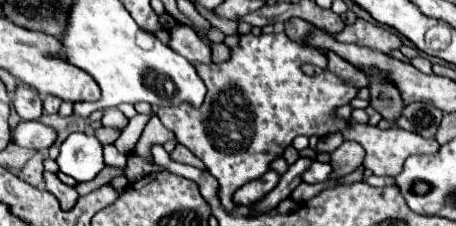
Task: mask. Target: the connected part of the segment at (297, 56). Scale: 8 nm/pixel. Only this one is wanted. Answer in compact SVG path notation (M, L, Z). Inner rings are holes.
M283 31L259 37L253 33L241 35L239 43L231 47L229 61L193 63L193 67L207 87L203 105L195 109L189 103L181 103L179 107L157 109L157 117L219 181L219 199L225 209L235 209L229 197L241 185L265 175L271 169L271 161L281 157L297 135L325 137L341 131L345 141L357 141L365 149L365 169L373 171L373 175L389 177L403 171L403 163L409 155L435 153L439 149L435 139L423 139L421 135L409 133L401 127L383 131L369 123L357 123L353 117L337 117L335 109L351 103L359 89L327 69L327 55L291 41ZM305 63L323 71L317 75L305 75L301 71Z

